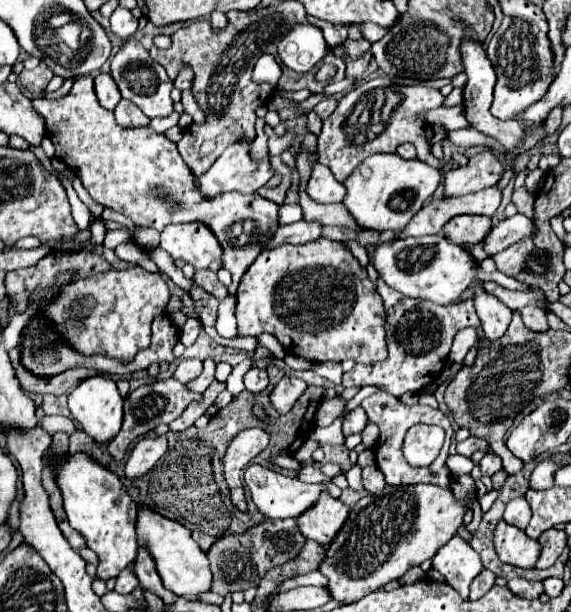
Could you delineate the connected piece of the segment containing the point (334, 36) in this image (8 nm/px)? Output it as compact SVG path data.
M306 16L306 20L314 26L318 26L324 34L326 34L326 42L330 46L338 46L344 38L348 38L348 28L346 26L338 26L338 24L332 24L332 22L326 22L326 20L318 20L314 16Z

